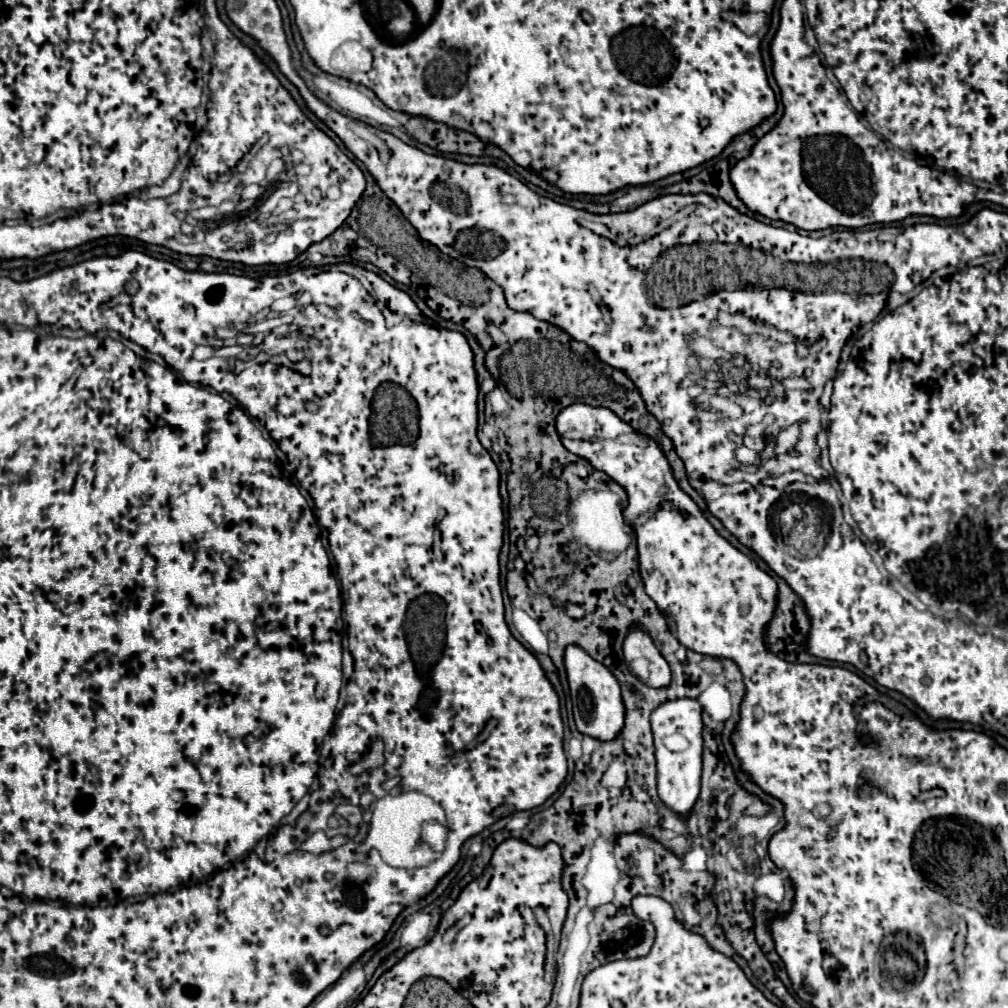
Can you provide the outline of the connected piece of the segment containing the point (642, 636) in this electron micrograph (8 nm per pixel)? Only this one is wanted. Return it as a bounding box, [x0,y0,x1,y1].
[624,623,670,687]

